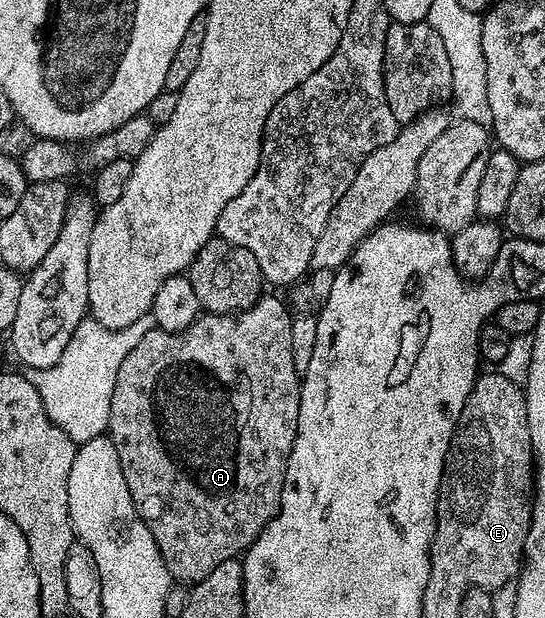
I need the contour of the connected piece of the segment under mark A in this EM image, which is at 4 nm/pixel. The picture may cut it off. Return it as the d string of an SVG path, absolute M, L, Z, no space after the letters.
M269 293L262 294L257 303L246 311L234 315L202 314L187 329L182 331L163 331L155 329L127 353L123 365L119 365L119 377L115 377L115 393L111 393L111 413L107 432L119 453L119 465L123 465L123 477L127 477L127 489L131 489L131 501L141 520L151 529L161 560L167 565L170 580L181 585L198 583L215 565L236 559L259 537L259 533L277 515L281 508L281 494L285 484L287 465L291 449L295 445L299 425L299 405L301 404L302 376L291 361L291 314L284 298L276 299Z

